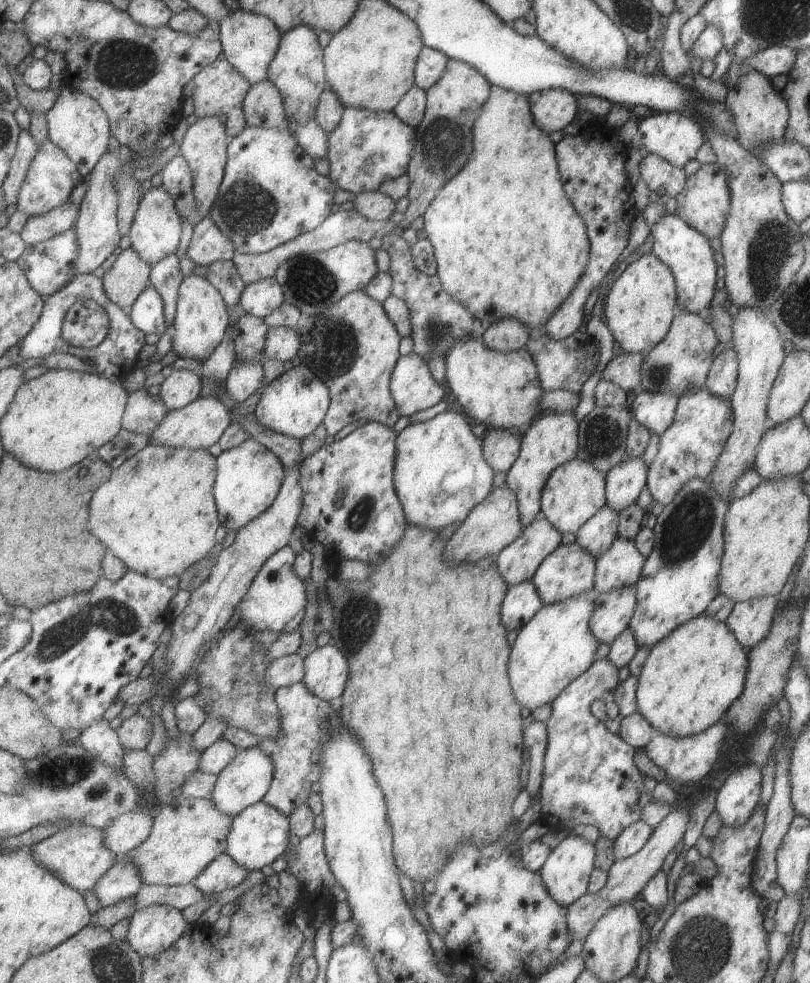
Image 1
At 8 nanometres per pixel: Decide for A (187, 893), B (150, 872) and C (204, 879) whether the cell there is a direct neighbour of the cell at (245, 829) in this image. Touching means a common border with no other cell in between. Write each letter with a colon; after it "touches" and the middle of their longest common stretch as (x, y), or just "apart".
A: apart
B: touches (227, 835)
C: touches (234, 862)

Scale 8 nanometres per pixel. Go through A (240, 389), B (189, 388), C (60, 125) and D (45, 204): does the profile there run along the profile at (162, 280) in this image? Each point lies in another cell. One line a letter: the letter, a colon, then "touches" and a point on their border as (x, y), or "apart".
A: apart
B: apart
C: apart
D: apart

